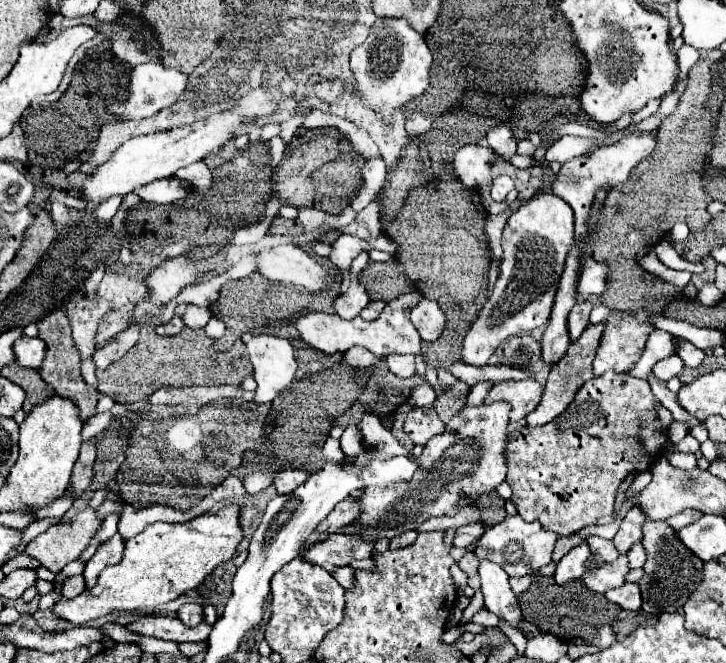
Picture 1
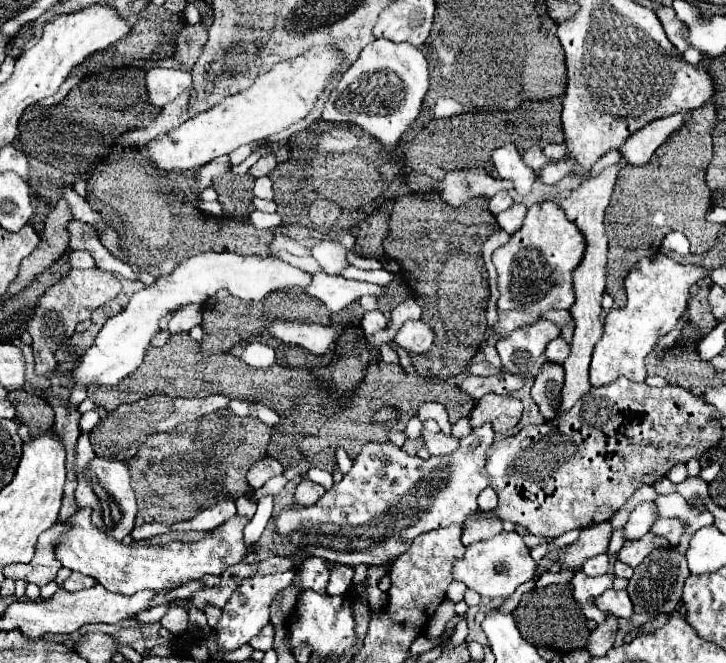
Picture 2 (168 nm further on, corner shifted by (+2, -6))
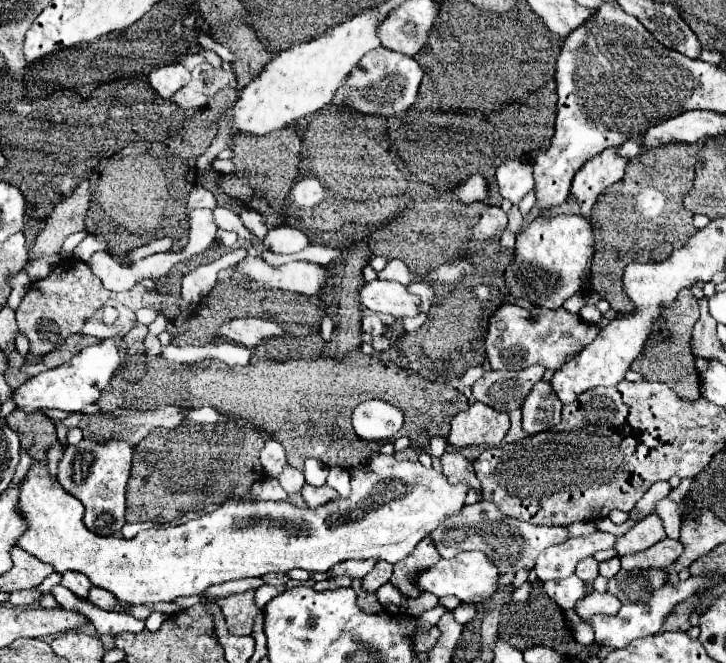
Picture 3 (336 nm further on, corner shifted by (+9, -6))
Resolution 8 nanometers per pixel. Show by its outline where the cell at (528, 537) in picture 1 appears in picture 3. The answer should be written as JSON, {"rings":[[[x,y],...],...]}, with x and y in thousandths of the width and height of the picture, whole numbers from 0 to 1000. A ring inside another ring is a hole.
{"rings":[[[642,831],[642,834],[631,834],[623,843],[606,843],[603,852],[590,855],[587,861],[579,861],[570,870],[570,882],[576,885],[576,891],[595,894],[601,900],[625,897],[634,906],[645,906],[658,897],[672,900],[672,897],[683,894],[686,891],[683,876],[686,876],[686,855],[678,846],[672,846],[661,831]]]}

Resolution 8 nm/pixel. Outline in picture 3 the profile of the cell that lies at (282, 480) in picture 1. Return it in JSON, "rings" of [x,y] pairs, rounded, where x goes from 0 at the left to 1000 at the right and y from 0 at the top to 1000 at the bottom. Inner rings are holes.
{"rings":[[[419,732],[416,750],[419,750],[419,756],[424,759],[424,765],[433,768],[433,765],[444,765],[446,759],[455,759],[455,753],[463,753],[466,744],[463,744],[463,738],[452,735],[452,732],[444,732],[444,735]]]}

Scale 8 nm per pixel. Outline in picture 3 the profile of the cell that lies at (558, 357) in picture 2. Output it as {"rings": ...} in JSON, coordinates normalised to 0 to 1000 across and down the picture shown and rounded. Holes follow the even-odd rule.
{"rings":[[[736,551],[722,560],[672,560],[653,581],[650,596],[656,605],[689,620],[702,623],[719,614],[733,584],[747,572],[749,554]]]}

